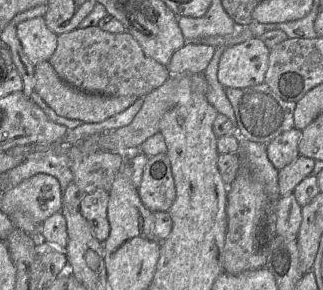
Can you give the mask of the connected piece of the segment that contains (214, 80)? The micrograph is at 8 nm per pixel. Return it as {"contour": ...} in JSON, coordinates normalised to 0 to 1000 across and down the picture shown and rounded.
{"contour":[[[684,159],[666,166],[666,183],[628,248],[641,279],[638,338],[678,393],[697,397],[721,428],[734,431],[721,369],[697,321],[697,300],[681,290],[672,262],[678,214],[700,166]]]}

